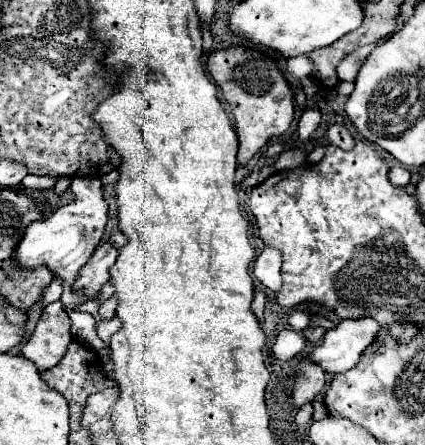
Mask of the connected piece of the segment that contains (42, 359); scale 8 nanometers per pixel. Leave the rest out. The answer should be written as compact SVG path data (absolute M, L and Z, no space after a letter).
M57 301L45 307L33 335L23 345L21 355L33 361L39 373L43 373L61 361L71 341L73 341L71 319Z

